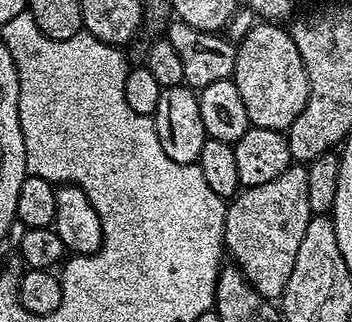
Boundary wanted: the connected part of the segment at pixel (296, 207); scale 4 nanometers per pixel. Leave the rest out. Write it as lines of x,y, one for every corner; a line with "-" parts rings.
293,163
288,166
282,175
278,175
278,179
270,179
270,183
258,183
258,187
244,187
235,197
227,202
228,210
226,211
226,223
224,224
224,248
231,264
241,269
246,275
246,279
262,296
269,299
283,298
284,288
290,279
290,271
294,271
294,259
298,259
298,247
302,244
302,235
306,235
306,227
310,223
310,219
314,215
310,207
310,190
306,187
306,179
308,178
308,170
303,164

